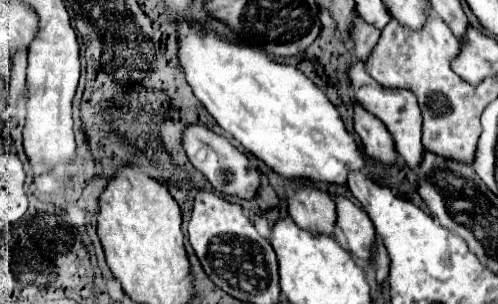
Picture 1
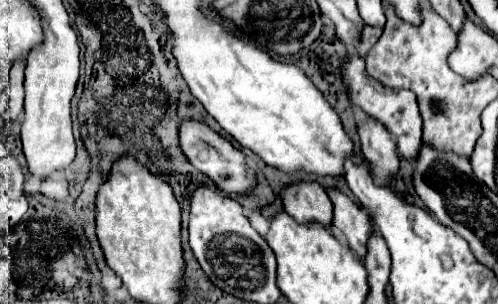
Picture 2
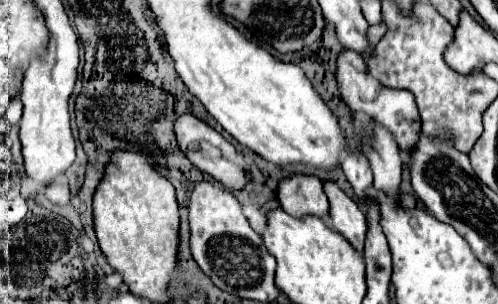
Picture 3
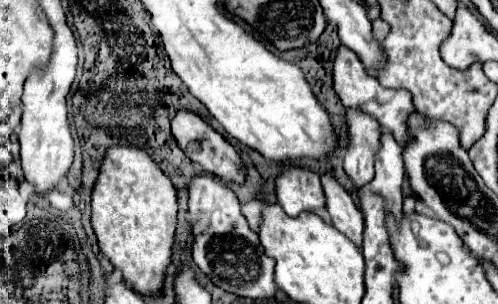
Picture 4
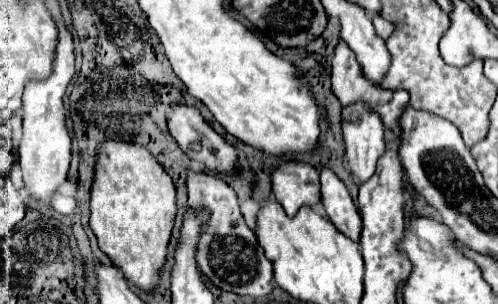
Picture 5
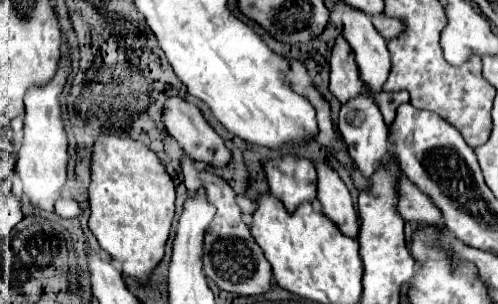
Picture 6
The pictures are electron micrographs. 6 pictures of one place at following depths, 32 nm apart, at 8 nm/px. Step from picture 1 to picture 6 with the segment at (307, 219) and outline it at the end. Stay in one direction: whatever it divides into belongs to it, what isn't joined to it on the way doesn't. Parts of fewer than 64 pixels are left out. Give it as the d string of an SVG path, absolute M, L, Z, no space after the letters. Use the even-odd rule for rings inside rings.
M282 156L264 164L270 192L294 212L302 202L316 200L318 174L310 160L302 156Z

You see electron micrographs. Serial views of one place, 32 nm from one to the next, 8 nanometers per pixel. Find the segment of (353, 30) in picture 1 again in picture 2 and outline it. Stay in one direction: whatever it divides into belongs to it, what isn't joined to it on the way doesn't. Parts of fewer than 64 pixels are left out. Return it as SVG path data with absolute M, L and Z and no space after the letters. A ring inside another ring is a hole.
M364 26L364 28L362 28L362 32L360 32L360 44L358 44L358 48L356 48L358 56L364 58L364 56L368 54L368 50L378 42L380 32L382 32L382 28L376 28L376 26Z

